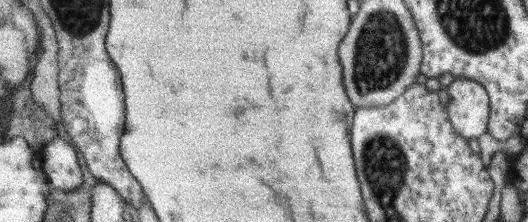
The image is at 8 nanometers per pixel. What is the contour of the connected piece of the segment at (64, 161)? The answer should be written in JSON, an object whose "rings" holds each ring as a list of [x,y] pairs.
{"rings":[[[53,138],[40,153],[43,170],[54,188],[76,190],[84,182],[76,150],[64,138]]]}

